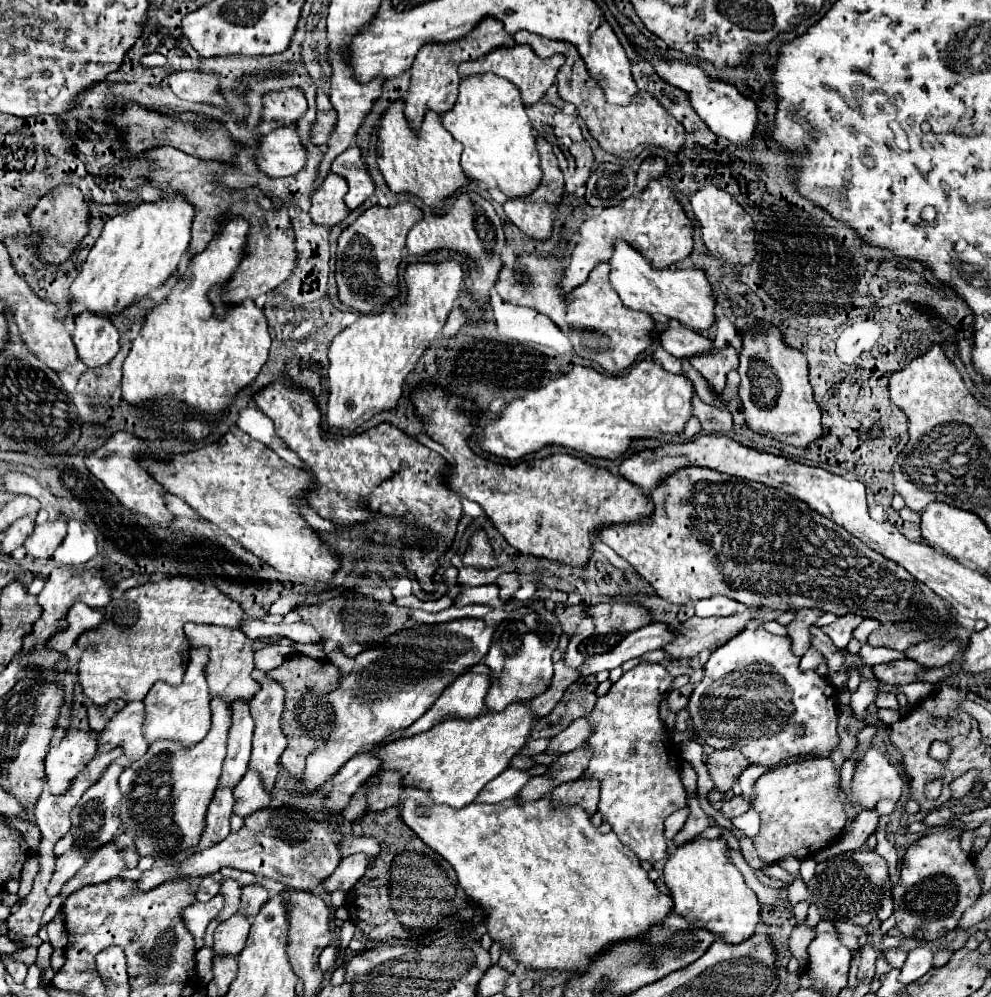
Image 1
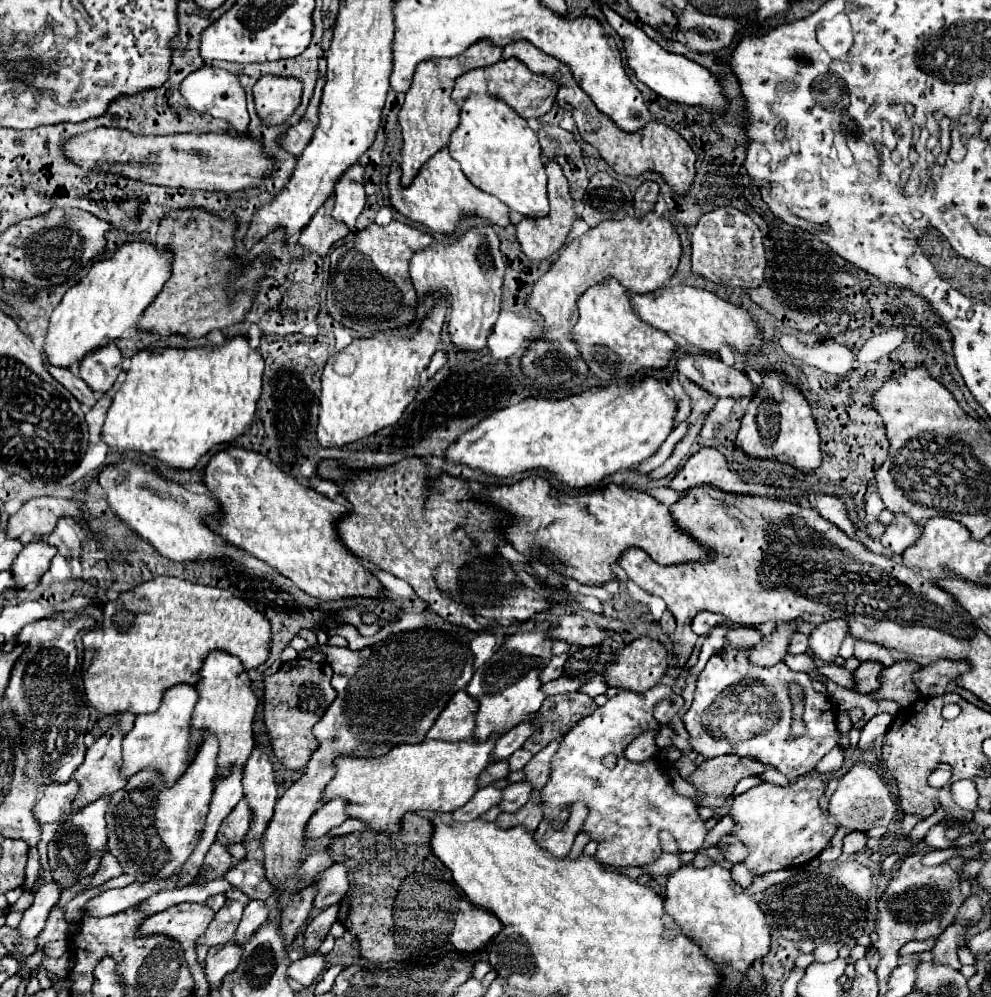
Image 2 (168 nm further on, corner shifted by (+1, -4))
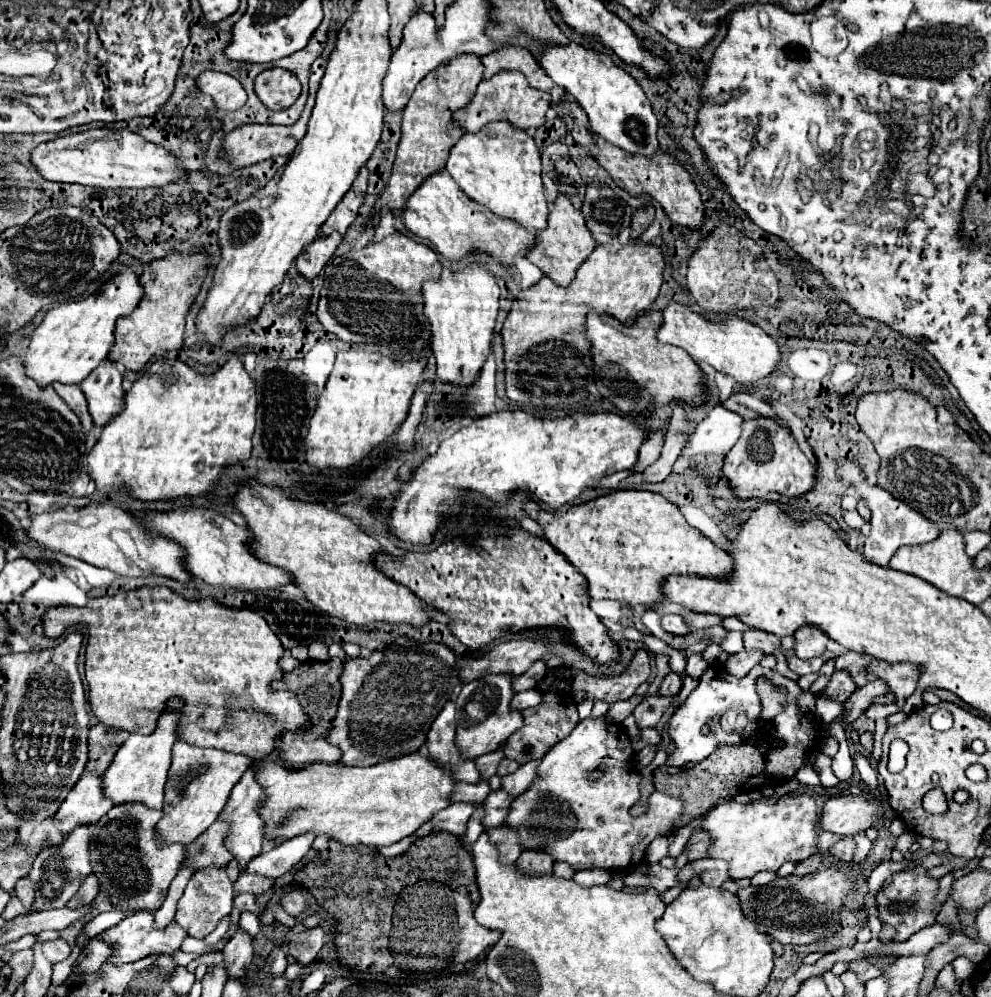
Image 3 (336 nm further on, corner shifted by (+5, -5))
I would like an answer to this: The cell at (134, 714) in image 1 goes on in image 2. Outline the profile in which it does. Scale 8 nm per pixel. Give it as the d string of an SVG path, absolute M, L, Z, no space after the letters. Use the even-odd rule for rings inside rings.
M112 725L102 737L98 737L92 747L86 751L84 763L76 769L76 779L80 783L80 791L74 799L74 809L80 809L92 801L96 801L98 797L104 795L112 795L114 791L122 789L126 785L126 777L122 775L122 739L124 739L124 731L120 729L120 725Z

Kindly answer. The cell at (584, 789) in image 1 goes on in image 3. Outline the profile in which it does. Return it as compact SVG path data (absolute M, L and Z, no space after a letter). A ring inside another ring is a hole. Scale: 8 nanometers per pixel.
M524 850L522 856L516 860L516 866L524 876L552 874L552 864L554 860L546 852L534 852L534 850Z

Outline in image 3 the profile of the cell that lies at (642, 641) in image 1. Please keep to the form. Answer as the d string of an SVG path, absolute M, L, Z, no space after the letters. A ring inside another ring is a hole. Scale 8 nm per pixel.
M526 690L526 692L514 694L512 706L516 706L516 710L526 710L526 708L532 708L532 706L540 704L540 700L542 700L542 692L538 692L538 690Z

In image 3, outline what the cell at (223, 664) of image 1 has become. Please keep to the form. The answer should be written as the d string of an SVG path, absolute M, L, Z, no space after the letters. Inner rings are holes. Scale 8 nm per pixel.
M178 740L172 748L172 766L170 766L170 774L168 774L168 782L166 782L166 796L164 796L164 818L156 826L156 834L160 834L160 842L180 842L186 846L186 844L194 842L204 830L208 830L208 826L212 822L216 822L220 810L224 808L224 804L230 796L230 790L236 786L236 782L248 770L250 762L252 760L242 754L232 754L232 752L224 752L224 750L214 750L214 748L198 748L198 746L190 746L182 740ZM200 766L206 768L206 772L196 776L192 782L184 784L182 788L178 788L178 784L180 784L178 778L188 774L190 770L198 770Z

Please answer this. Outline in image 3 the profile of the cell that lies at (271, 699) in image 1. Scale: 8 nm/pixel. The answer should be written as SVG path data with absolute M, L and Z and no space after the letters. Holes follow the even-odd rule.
M248 768L246 774L240 778L240 782L232 788L230 798L218 816L218 820L230 824L228 838L224 840L224 844L228 846L228 850L232 850L232 856L238 860L240 870L244 870L244 866L262 852L262 842L264 842L264 820L260 818L262 802L264 802L264 790L256 784L254 772Z

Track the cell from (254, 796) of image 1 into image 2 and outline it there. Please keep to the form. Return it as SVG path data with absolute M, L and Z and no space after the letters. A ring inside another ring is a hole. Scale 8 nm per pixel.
M242 797L240 803L236 805L236 809L232 809L232 813L222 821L220 833L218 833L218 841L220 841L222 845L242 841L242 837L244 837L244 835L248 833L248 829L250 829L250 821L252 821L250 817L252 817L252 811L250 811L248 799Z

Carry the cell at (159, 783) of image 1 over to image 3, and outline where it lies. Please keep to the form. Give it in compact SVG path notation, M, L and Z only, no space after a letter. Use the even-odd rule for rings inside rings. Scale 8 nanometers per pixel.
M122 804L114 806L100 822L94 824L90 842L92 870L100 882L100 892L106 892L112 906L122 912L156 912L168 894L168 886L176 876L176 870L180 870L184 846L170 844L158 848L154 838L156 824L162 814L162 810L152 810L142 804Z

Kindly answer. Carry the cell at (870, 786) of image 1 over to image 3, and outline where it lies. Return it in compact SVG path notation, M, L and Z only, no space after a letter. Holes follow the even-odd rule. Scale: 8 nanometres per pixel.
M842 794L838 798L830 798L824 804L820 828L840 836L854 836L856 832L872 828L880 812L882 806L874 798Z

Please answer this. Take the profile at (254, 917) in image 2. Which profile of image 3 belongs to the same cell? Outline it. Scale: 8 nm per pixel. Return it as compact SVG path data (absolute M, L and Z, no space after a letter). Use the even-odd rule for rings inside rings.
M238 930L228 944L222 948L222 956L224 956L224 968L228 972L228 976L232 978L244 978L246 976L246 968L252 962L254 956L254 948L252 948L252 938L248 936L246 930Z

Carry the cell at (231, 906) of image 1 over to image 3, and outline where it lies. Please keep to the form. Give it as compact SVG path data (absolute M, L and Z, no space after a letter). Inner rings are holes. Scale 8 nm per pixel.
M188 938L190 942L182 942L182 946L180 946L180 950L182 952L194 952L194 954L206 954L210 948L202 942L202 940L198 940L198 938Z

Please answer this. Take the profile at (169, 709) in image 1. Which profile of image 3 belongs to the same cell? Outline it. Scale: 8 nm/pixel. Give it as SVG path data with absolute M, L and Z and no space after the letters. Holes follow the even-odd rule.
M164 712L158 720L158 728L148 734L130 734L130 738L120 746L116 752L110 768L102 776L104 794L112 800L114 806L124 802L144 802L144 806L162 808L164 798L164 784L170 770L170 750L176 742L176 726L178 726L178 712Z

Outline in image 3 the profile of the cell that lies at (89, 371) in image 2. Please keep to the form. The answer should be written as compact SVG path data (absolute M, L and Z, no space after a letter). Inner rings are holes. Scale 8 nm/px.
M104 360L96 370L92 370L92 374L88 374L88 378L84 378L80 388L88 400L88 410L94 426L102 428L122 412L124 388L122 376L114 362Z

